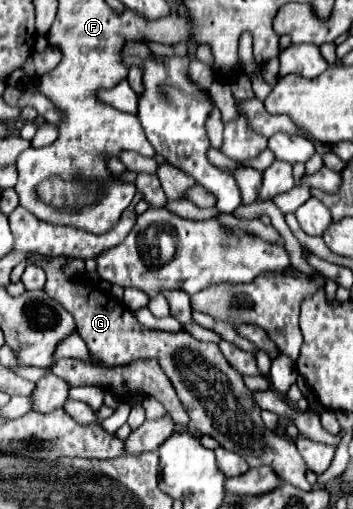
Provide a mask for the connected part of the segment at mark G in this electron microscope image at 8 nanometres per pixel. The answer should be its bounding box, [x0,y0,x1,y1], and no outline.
[37,256,311,490]

